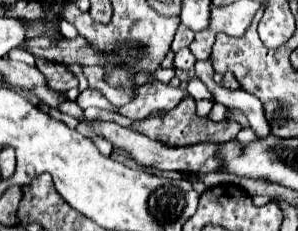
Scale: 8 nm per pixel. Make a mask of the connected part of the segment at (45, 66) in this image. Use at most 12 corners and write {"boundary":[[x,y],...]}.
{"boundary":[[37,59],[37,69],[49,87],[65,93],[77,87],[77,79],[65,65]]}

